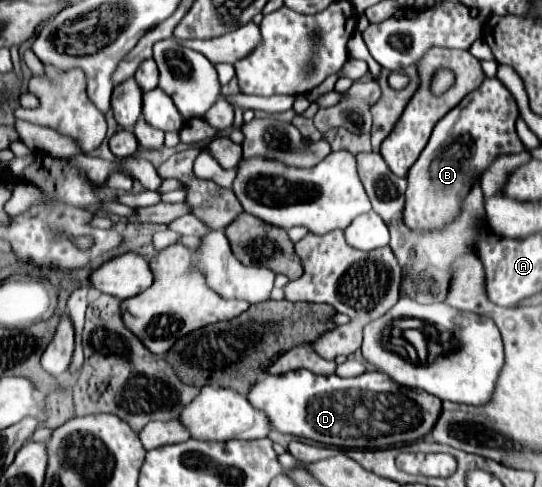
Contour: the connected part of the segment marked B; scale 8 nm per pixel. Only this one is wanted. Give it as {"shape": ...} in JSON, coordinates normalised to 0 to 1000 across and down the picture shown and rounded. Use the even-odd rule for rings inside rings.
{"shape":[[[919,160],[893,168],[863,193],[801,259],[801,271],[775,324],[753,353],[745,456],[756,468],[808,468],[834,456],[845,419],[867,390],[871,370],[893,353],[893,341],[926,312],[963,312],[967,300],[952,279],[956,222],[937,181]]]}

